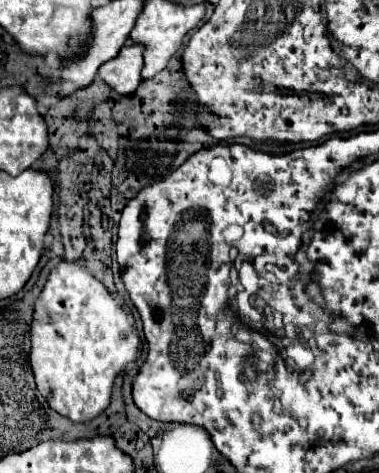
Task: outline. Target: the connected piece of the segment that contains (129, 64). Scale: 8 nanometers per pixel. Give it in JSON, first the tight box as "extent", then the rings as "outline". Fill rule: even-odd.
{"extent":[99,44,143,94],"outline":[[[125,44],[121,52],[105,62],[99,72],[103,80],[119,94],[133,94],[141,82],[143,44]]]}

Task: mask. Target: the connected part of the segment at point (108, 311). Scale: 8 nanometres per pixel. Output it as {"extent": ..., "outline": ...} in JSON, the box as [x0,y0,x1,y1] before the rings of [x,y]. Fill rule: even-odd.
{"extent":[29,260,139,424],"outline":[[[65,260],[51,270],[47,284],[43,286],[35,302],[31,336],[33,344],[29,362],[41,396],[61,416],[81,424],[97,418],[109,406],[117,376],[121,376],[125,368],[135,362],[139,352],[139,336],[133,332],[133,326],[129,324],[121,302],[117,302],[107,292],[107,288],[89,274],[87,268],[79,264],[69,264]]]}

